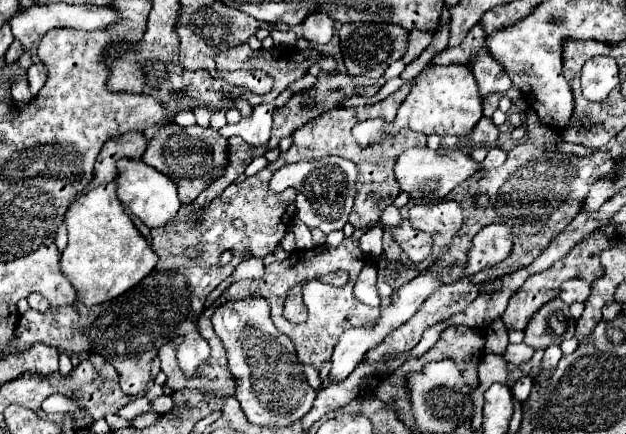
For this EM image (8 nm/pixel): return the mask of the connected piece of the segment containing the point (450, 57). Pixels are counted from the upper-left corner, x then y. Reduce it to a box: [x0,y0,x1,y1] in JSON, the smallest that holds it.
[431,24,512,96]

